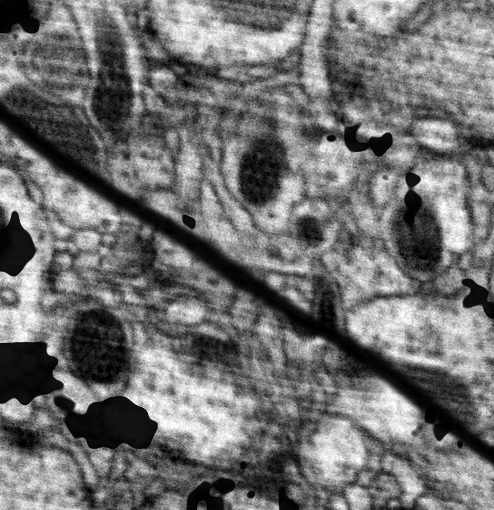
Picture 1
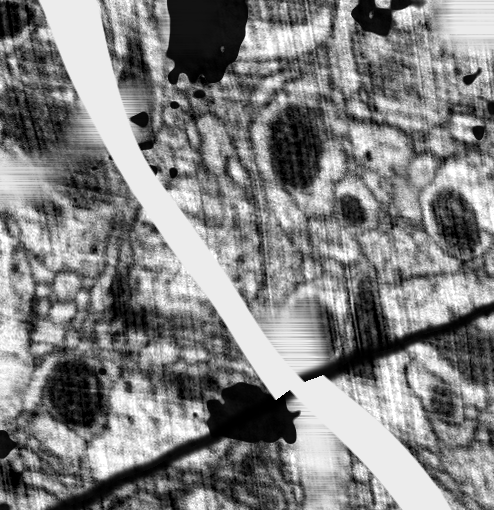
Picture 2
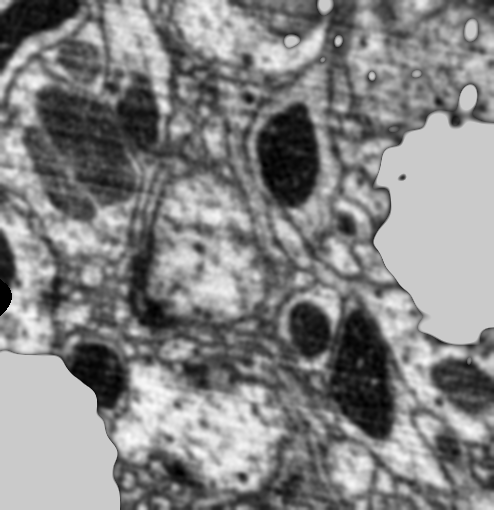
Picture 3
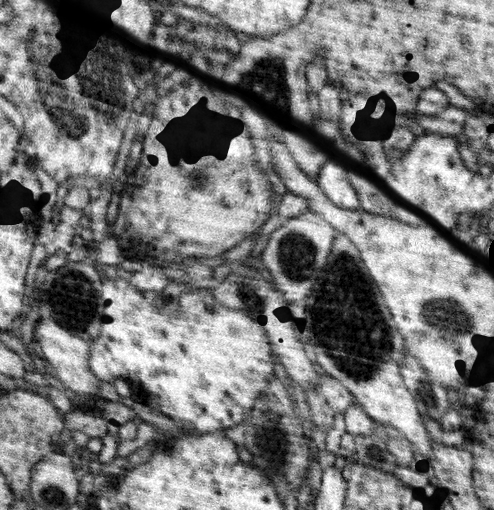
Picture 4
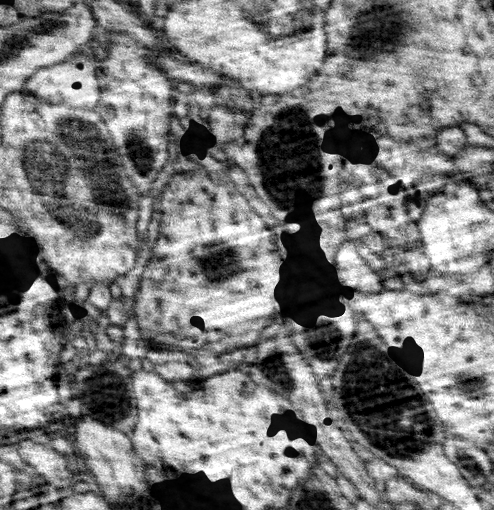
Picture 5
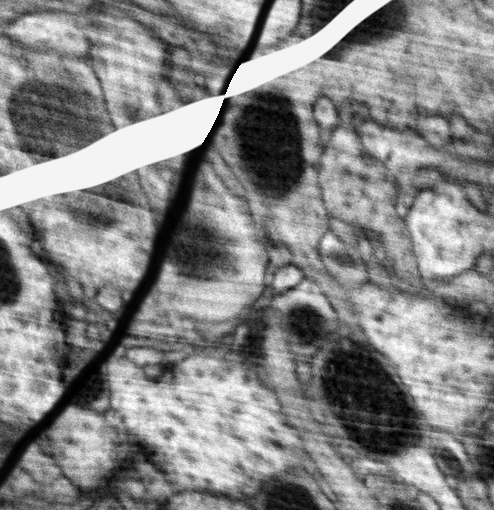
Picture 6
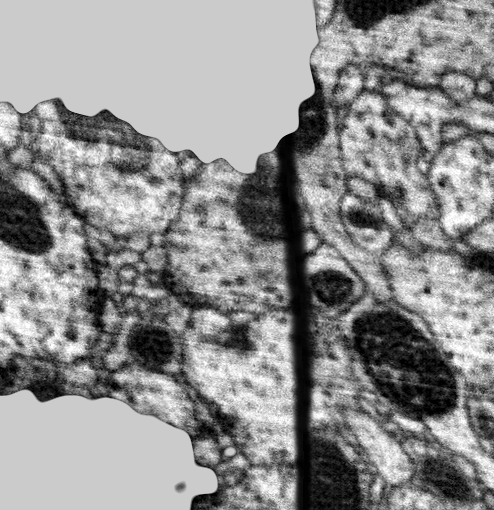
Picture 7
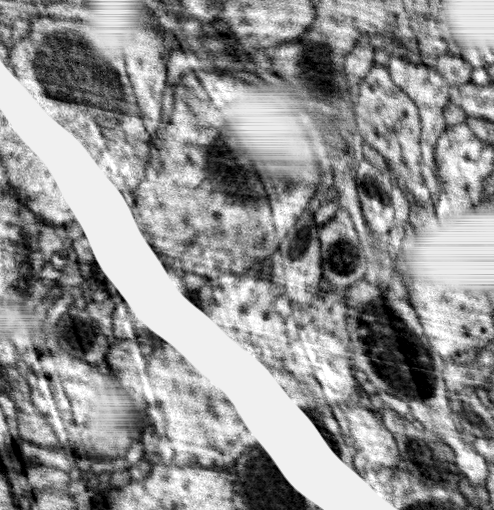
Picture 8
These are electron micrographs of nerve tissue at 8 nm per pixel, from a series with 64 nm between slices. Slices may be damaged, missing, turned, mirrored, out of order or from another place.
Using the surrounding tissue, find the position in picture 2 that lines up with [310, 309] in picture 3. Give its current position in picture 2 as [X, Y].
[316, 307]

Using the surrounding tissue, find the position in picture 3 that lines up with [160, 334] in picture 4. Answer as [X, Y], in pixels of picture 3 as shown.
[187, 404]

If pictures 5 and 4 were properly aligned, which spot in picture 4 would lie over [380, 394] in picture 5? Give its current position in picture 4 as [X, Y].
[353, 317]

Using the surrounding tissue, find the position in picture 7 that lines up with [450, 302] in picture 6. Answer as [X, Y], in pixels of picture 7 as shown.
[475, 251]

